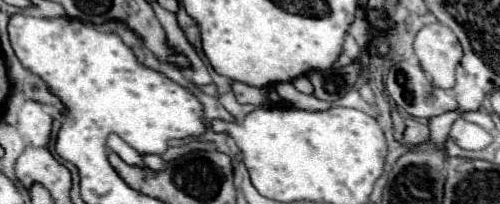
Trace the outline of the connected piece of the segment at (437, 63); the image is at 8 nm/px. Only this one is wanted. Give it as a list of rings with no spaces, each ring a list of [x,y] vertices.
[[[441,23],[423,27],[415,37],[413,49],[433,87],[445,91],[455,87],[455,67],[463,57],[463,49],[449,27]]]

